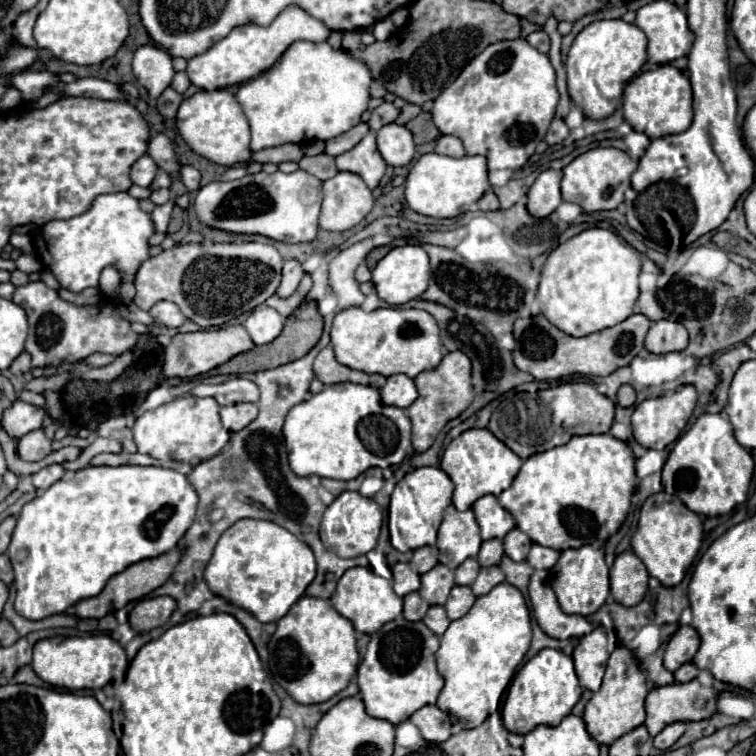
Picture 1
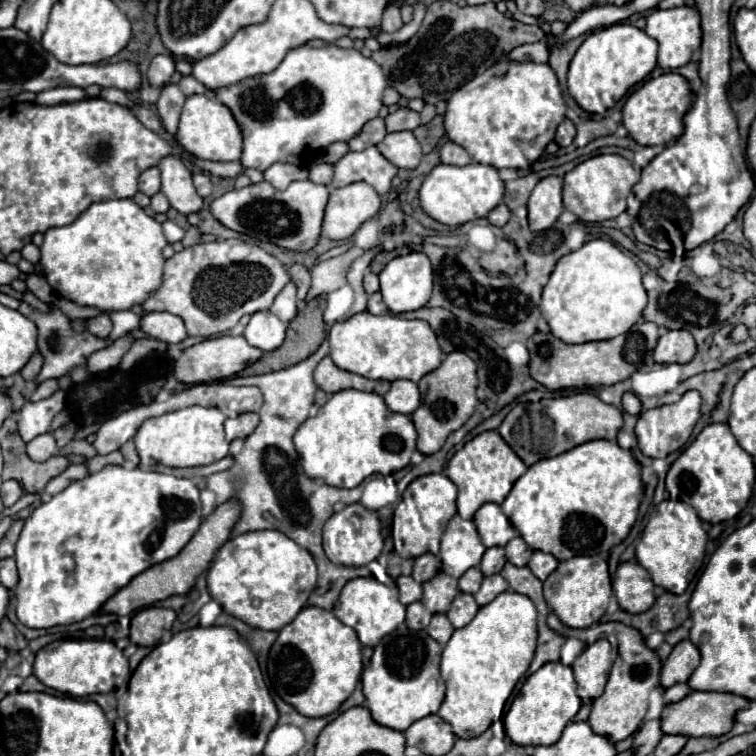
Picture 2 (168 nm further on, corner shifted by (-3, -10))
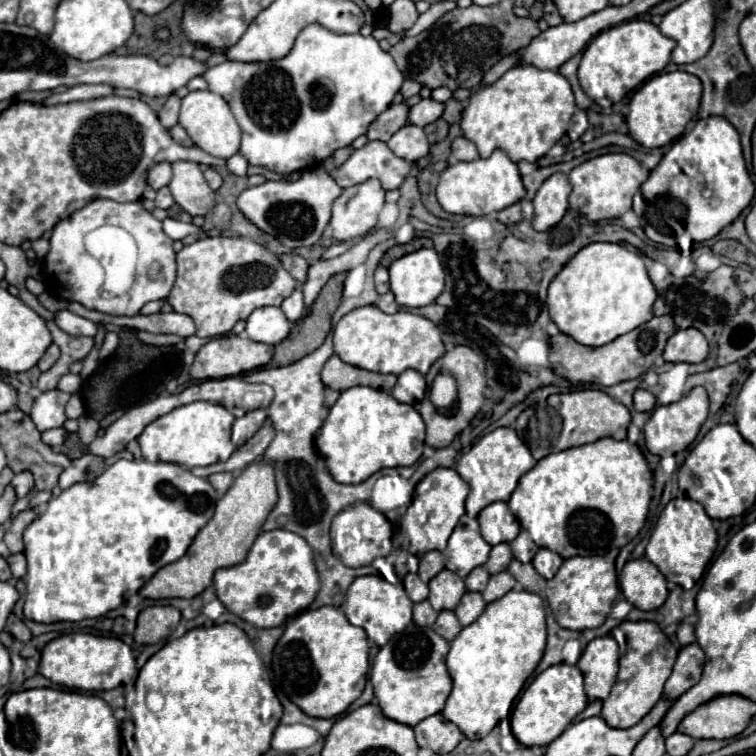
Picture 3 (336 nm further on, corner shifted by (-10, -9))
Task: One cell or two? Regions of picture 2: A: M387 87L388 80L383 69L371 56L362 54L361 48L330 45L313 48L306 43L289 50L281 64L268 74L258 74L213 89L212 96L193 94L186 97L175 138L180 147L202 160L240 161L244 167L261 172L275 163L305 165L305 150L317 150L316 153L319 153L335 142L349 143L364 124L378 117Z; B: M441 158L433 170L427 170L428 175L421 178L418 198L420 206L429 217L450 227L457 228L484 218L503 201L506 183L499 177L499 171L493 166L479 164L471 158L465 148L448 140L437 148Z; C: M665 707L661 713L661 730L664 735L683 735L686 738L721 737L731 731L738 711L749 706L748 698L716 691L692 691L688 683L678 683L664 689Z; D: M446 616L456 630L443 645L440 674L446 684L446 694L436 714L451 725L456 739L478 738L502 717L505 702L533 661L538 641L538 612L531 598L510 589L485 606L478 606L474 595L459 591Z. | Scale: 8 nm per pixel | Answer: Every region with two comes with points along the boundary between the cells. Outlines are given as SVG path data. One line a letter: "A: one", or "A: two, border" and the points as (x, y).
A: two, border (210, 96), (222, 103), (234, 117), (242, 136), (240, 160)
B: two, border (438, 162), (460, 166), (473, 162)
C: two, border (692, 691), (677, 701), (669, 702), (665, 705)
D: two, border (480, 606), (465, 625), (456, 629)

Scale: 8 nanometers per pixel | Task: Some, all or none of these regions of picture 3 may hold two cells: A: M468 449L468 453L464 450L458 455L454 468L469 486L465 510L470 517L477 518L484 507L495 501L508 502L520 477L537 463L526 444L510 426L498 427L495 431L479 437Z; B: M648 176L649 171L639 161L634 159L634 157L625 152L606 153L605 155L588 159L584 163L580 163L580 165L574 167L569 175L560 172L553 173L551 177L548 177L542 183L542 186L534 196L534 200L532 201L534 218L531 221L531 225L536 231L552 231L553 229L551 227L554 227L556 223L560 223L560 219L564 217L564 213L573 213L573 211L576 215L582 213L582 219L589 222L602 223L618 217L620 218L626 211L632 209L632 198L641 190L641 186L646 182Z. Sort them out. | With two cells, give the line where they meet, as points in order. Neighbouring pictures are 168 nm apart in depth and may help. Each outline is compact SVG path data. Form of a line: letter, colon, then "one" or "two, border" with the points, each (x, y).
A: one
B: two, border (568, 175), (567, 178), (571, 187), (568, 195), (568, 209), (570, 211)

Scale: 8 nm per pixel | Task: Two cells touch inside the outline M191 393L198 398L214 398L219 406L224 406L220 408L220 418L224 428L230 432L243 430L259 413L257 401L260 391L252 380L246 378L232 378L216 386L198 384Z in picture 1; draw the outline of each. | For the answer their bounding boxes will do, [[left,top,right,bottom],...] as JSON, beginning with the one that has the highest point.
[[191,378,260,406],[220,402,259,432]]

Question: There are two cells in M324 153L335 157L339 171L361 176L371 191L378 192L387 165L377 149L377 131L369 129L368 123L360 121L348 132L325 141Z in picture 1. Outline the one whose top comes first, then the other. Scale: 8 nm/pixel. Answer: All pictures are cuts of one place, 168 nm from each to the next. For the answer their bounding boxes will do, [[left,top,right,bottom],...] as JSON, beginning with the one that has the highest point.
[[324,121,368,157],[335,129,387,192]]

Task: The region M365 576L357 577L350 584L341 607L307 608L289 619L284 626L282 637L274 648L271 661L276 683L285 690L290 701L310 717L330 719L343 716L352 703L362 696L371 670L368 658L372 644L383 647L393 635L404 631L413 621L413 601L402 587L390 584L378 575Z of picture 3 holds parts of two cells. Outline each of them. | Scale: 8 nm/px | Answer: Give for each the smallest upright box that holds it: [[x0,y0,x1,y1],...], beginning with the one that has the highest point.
[[341,575,413,648],[272,606,372,718]]

